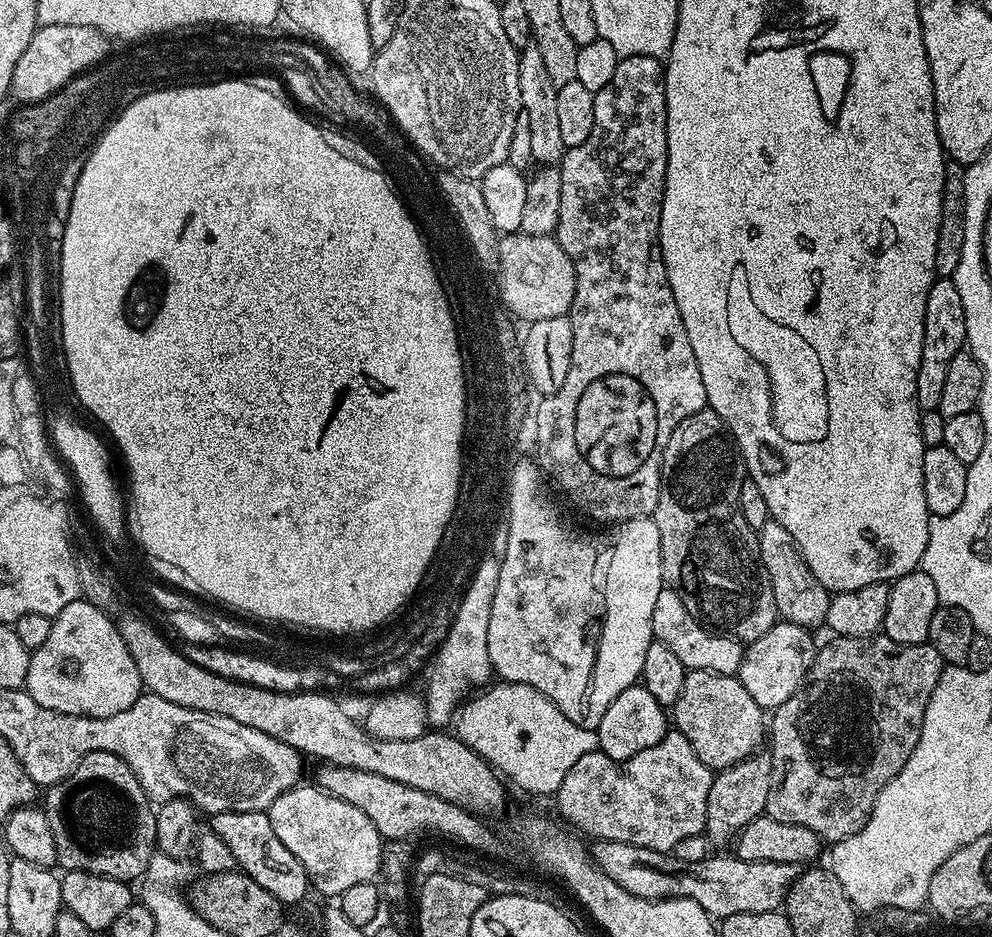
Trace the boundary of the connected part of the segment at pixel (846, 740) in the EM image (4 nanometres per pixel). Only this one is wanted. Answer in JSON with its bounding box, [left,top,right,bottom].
[766,634,945,842]

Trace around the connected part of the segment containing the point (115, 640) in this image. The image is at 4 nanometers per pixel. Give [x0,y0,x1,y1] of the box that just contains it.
[24,598,142,718]

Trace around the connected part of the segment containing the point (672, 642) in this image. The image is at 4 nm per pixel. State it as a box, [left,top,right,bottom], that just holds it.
[652,587,745,676]

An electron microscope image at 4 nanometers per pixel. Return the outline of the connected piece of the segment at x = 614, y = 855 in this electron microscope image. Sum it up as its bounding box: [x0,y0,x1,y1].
[590,840,798,918]

